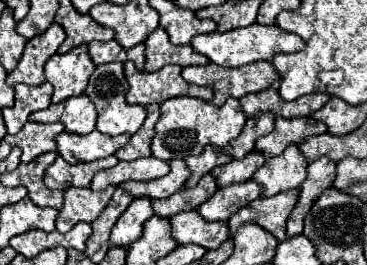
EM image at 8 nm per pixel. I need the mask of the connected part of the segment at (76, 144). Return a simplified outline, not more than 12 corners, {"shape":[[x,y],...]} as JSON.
{"shape":[[61,132],[57,154],[79,164],[115,154],[129,134],[87,136]]}

